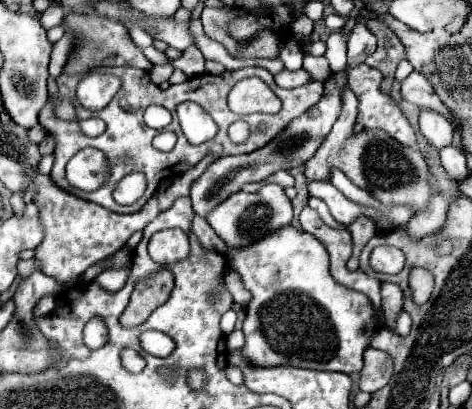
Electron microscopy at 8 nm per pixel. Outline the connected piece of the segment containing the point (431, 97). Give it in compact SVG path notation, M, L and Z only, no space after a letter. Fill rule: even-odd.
M411 72L405 80L403 80L403 86L401 86L401 92L403 92L403 98L421 106L421 108L433 108L433 110L439 110L451 124L455 124L455 116L447 110L447 106L439 100L439 96L435 94L431 82L427 78L423 78L419 72Z

